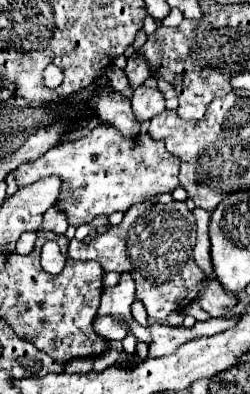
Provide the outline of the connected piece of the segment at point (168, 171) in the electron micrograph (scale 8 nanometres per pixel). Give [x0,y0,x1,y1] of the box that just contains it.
[16,123,180,227]

